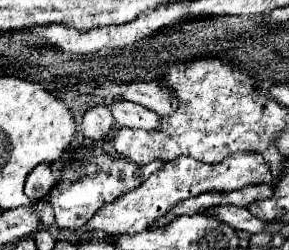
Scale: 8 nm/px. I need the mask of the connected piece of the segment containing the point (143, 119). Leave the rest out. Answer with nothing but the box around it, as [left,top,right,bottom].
[108,101,160,129]

